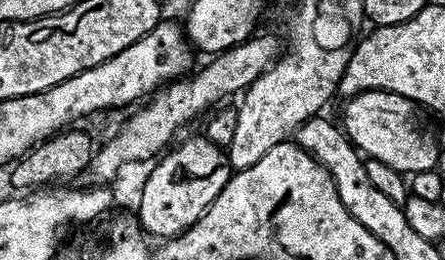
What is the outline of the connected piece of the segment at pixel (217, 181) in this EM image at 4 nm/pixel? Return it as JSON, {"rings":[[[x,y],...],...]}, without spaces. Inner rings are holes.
{"rings":[[[198,136],[198,138],[189,138],[186,142],[180,142],[178,141],[164,156],[156,159],[157,167],[146,176],[145,183],[141,186],[141,207],[135,211],[142,231],[149,236],[154,234],[157,240],[176,238],[184,230],[190,230],[201,219],[205,209],[213,203],[215,196],[219,196],[219,192],[227,184],[231,173],[226,151],[216,146],[211,139]]]}

